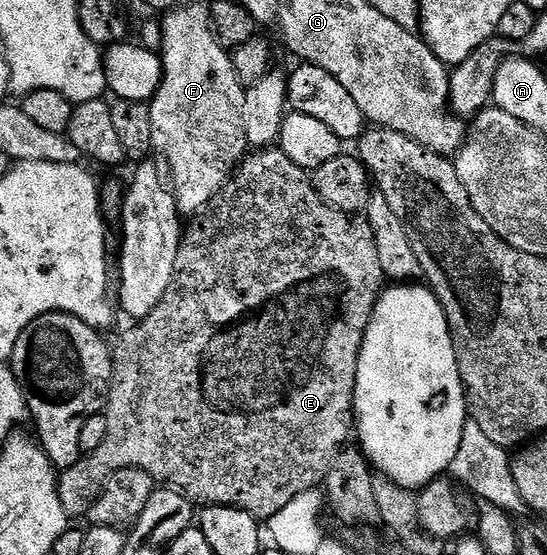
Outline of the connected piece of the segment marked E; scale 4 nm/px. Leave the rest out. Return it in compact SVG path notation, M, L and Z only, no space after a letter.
M270 146L246 155L233 175L225 181L224 186L221 188L221 193L217 195L212 207L200 218L194 219L190 224L193 225L191 225L190 228L188 225L188 227L184 229L181 238L181 249L177 255L177 261L175 262L175 275L171 278L171 286L167 286L167 294L163 294L163 298L159 298L159 306L155 306L155 310L151 310L151 314L147 314L147 318L136 321L136 323L132 325L133 329L131 329L130 332L123 333L121 341L117 344L117 348L115 344L115 347L112 349L113 382L109 385L109 399L106 400L103 409L103 415L107 418L107 438L103 438L103 446L99 446L99 450L82 455L81 460L75 462L75 466L64 469L57 477L59 502L63 502L63 510L70 518L77 518L77 516L81 516L81 518L88 517L89 508L97 501L97 495L101 493L106 480L108 480L114 472L118 472L124 468L138 468L147 474L151 474L151 478L158 485L168 486L172 488L174 492L181 492L189 500L193 501L194 505L242 508L243 511L250 512L252 516L268 518L277 514L279 510L283 510L283 508L287 506L288 503L291 503L301 492L316 489L318 485L324 481L325 472L331 466L331 462L337 457L337 453L350 443L351 437L354 435L355 417L353 415L353 403L355 402L355 382L359 374L359 354L363 346L365 331L371 322L373 311L377 305L377 299L381 297L382 291L387 284L383 266L379 266L379 254L375 250L375 236L368 220L357 214L340 212L339 209L331 207L327 202L323 202L321 195L313 188L310 173L295 162L291 162L291 158L287 158L287 154L281 151L280 147Z

